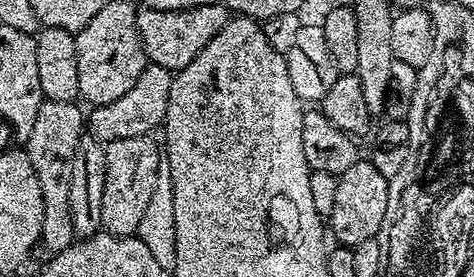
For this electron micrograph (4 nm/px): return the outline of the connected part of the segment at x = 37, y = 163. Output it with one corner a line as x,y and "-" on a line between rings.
44,100
40,112
36,112
36,124
32,132
24,139
24,152
40,180
42,197
42,237
41,245
50,249
51,255
64,252
74,241
76,235
72,222
71,181
72,160
75,159
76,146
84,133
84,110
77,101

